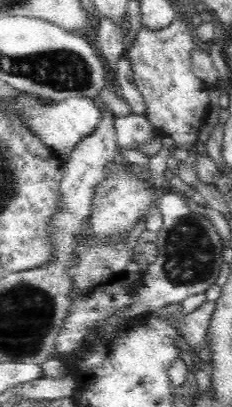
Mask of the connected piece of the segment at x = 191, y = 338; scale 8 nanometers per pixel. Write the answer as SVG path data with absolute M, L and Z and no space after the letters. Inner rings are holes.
M204 302L199 308L189 314L184 314L181 318L181 331L185 335L185 341L194 350L201 349L207 341L215 303Z

